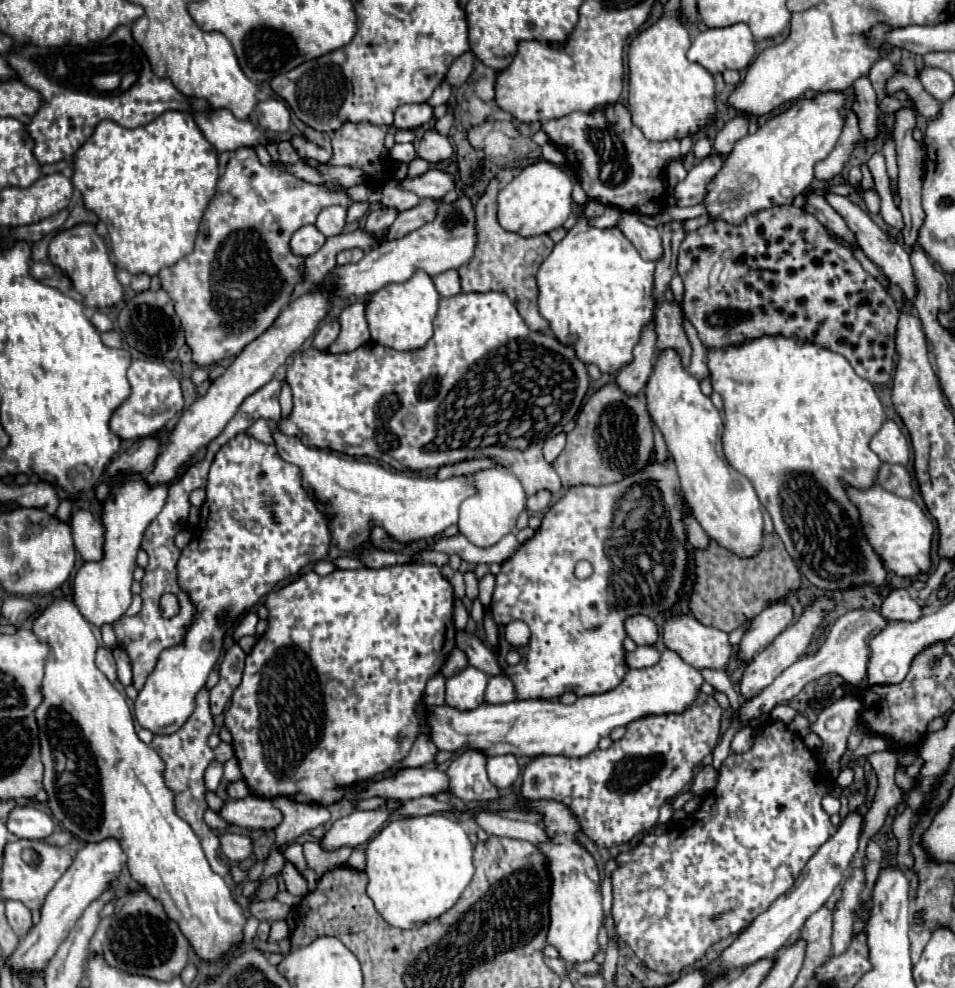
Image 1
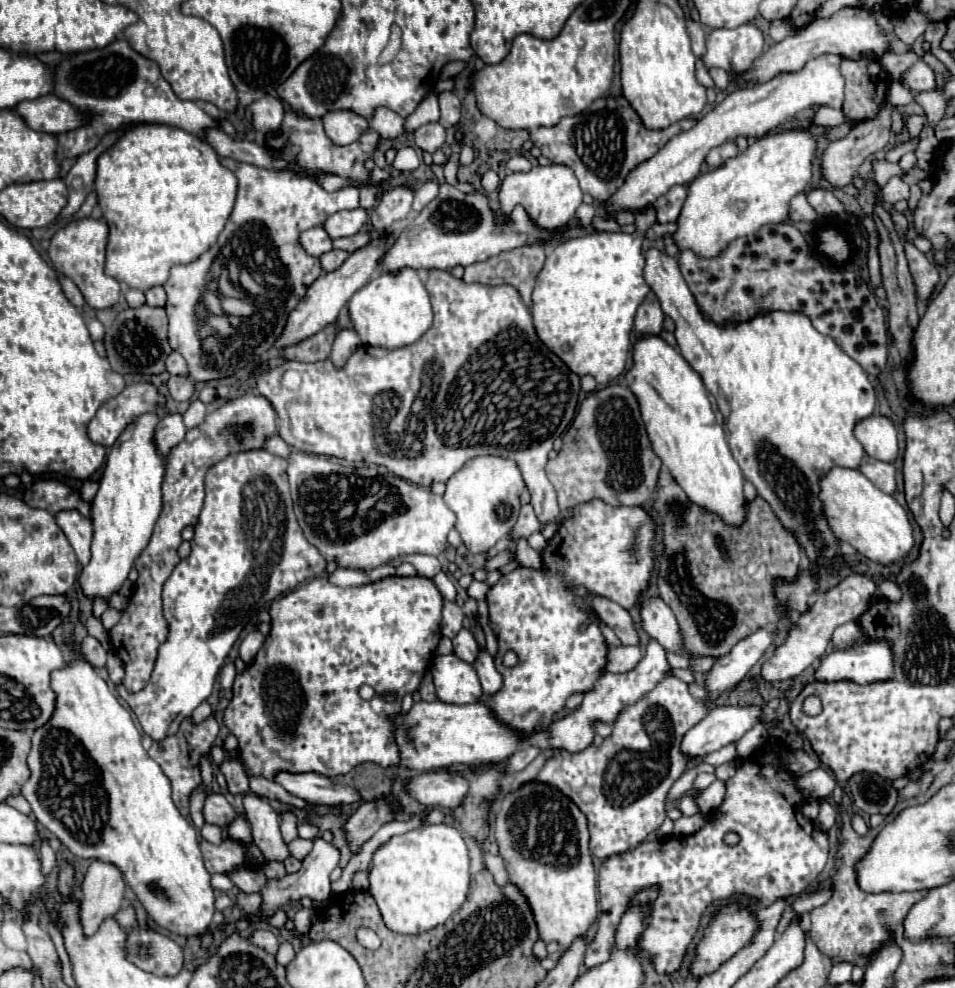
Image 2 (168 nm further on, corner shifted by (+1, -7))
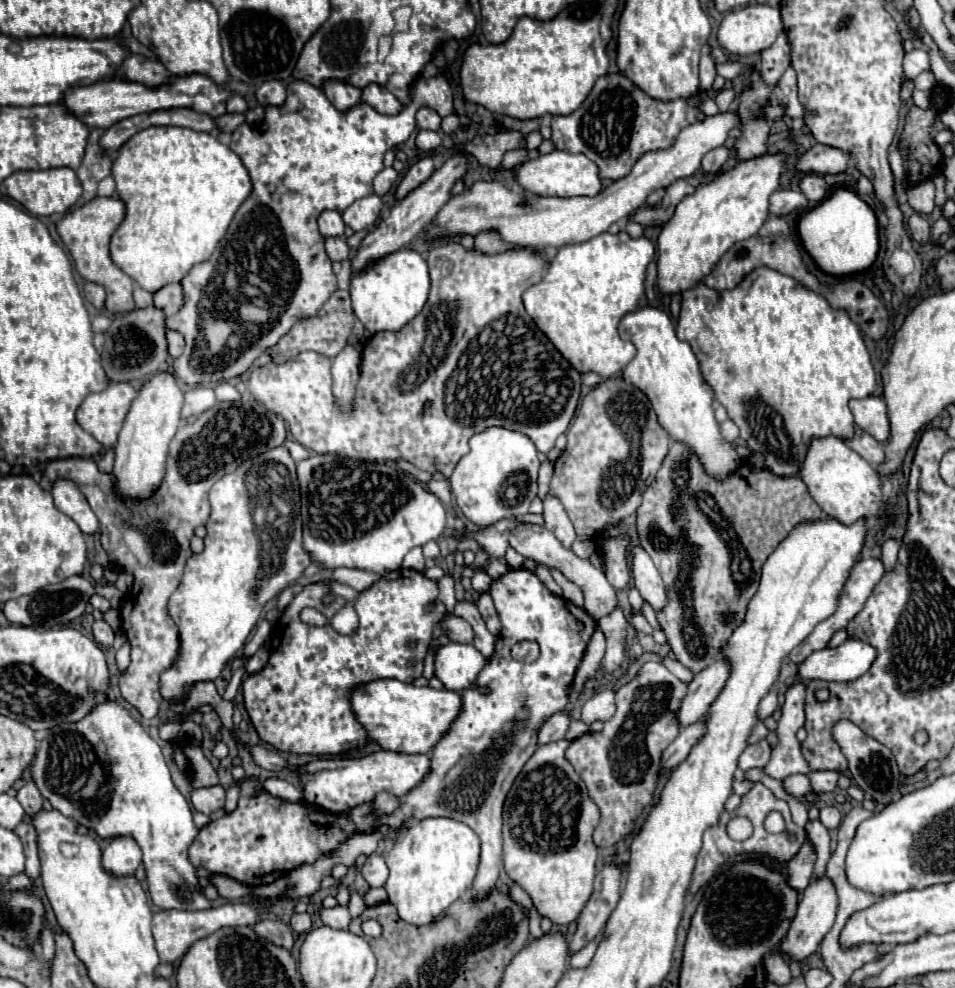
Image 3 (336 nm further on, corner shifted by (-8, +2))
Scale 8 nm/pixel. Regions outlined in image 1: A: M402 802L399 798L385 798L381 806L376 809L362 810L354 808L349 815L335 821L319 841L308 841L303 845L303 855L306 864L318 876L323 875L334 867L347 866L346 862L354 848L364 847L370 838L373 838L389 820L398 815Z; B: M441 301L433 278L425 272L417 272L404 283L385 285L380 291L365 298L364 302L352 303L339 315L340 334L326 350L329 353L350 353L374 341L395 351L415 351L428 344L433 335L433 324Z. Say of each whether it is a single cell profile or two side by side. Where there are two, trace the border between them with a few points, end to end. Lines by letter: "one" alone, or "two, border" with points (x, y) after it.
A: two, border (320, 841), (324, 847), (329, 849), (343, 845), (349, 845), (353, 848)
B: two, border (364, 300), (366, 320), (371, 340)

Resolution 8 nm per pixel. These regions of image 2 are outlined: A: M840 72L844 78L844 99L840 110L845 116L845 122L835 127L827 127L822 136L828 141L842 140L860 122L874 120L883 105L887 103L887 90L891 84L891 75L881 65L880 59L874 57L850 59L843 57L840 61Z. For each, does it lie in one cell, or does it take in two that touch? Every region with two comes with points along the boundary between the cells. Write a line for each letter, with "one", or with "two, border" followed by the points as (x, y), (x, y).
A: one

